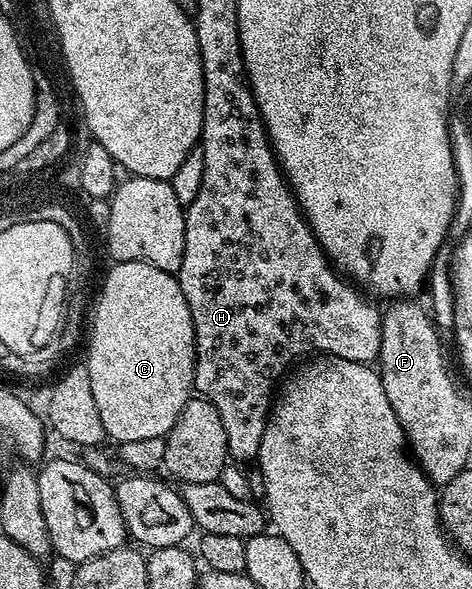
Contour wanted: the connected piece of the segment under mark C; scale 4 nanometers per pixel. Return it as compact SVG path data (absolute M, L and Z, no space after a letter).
M117 262L116 267L111 269L106 282L103 285L104 297L100 301L100 309L97 314L95 338L92 340L92 357L91 357L91 369L90 372L90 388L94 388L94 401L98 404L98 413L102 415L102 428L105 435L109 439L113 438L116 444L121 442L133 442L134 440L150 440L151 438L164 438L170 432L170 428L174 428L174 424L178 420L178 416L182 412L182 408L186 408L189 398L194 394L194 372L196 371L196 337L194 336L194 324L192 323L192 317L190 316L190 308L186 304L186 296L182 296L182 288L180 287L180 280L177 275L167 274L162 272L162 268L154 268L154 264L146 264L145 262Z

